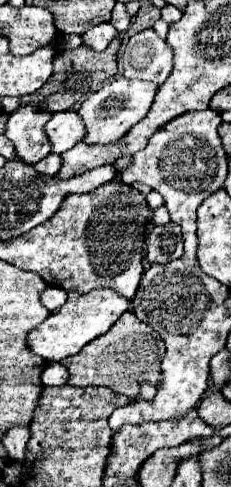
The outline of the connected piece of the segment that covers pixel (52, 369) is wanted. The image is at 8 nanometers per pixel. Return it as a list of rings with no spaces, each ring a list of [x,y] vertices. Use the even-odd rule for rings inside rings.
[[[50,362],[42,376],[40,376],[44,386],[64,386],[68,382],[68,370],[60,362]]]

